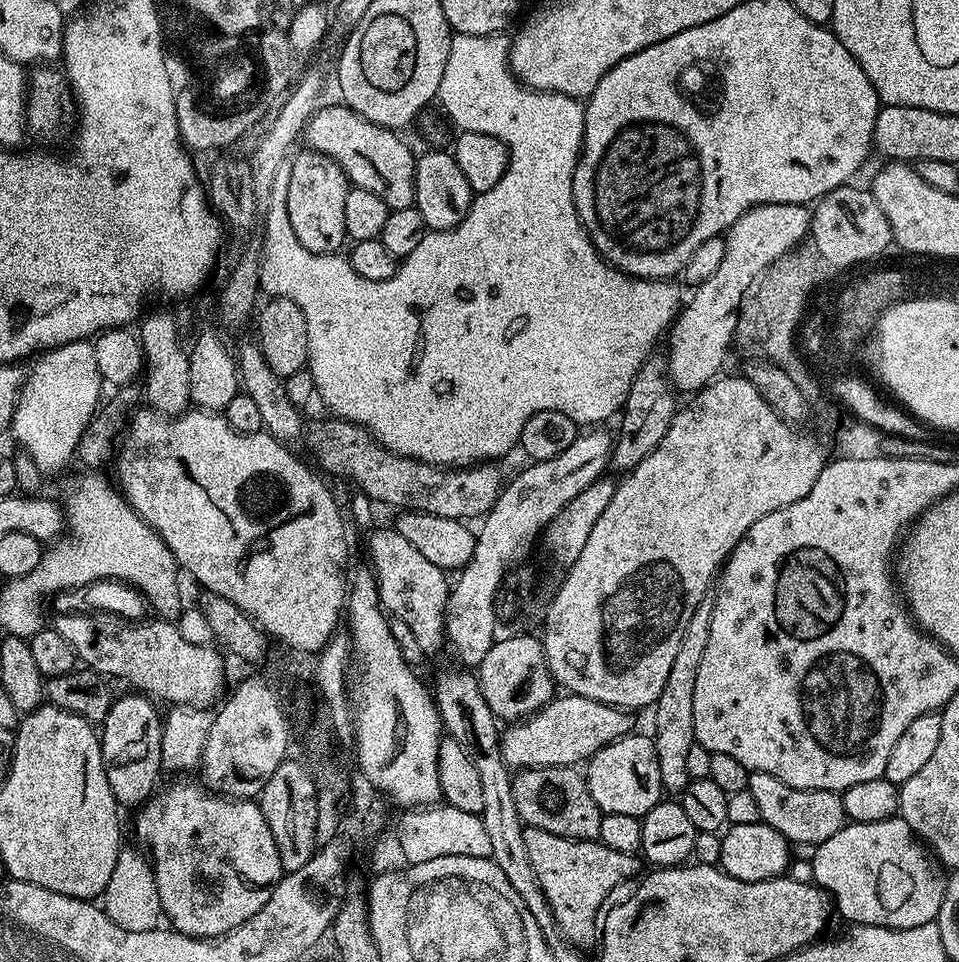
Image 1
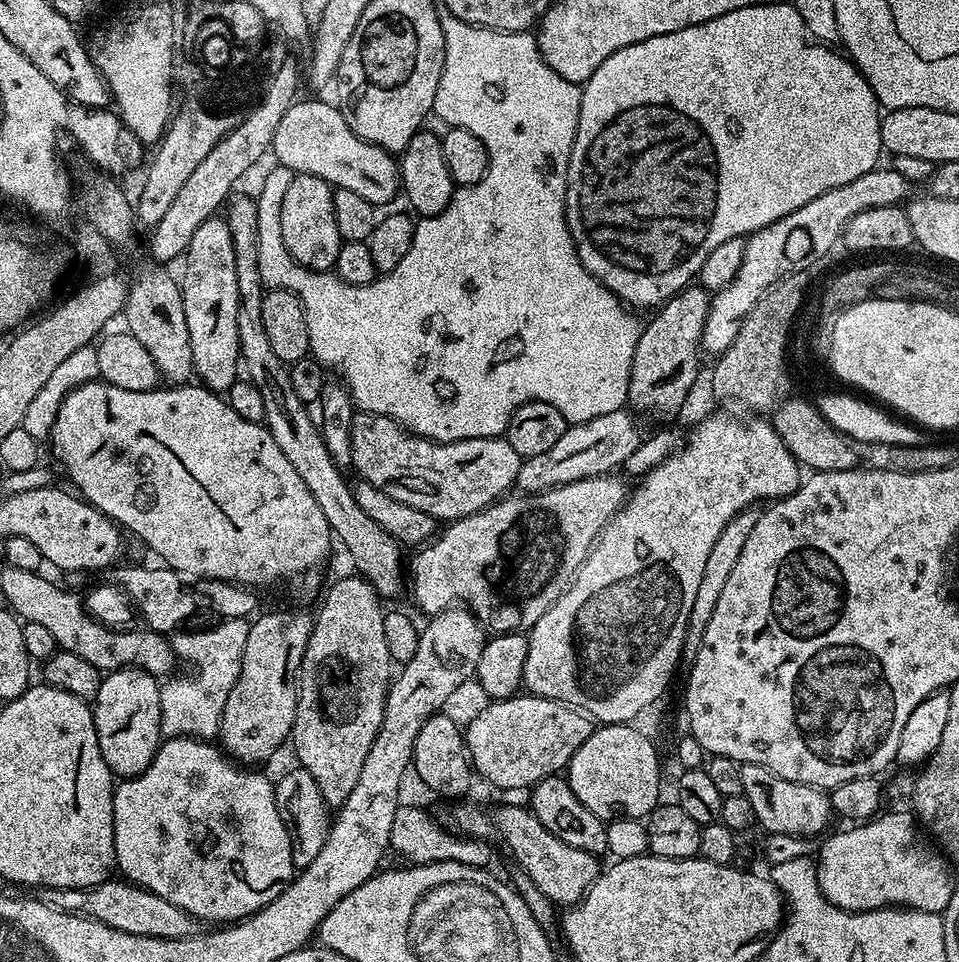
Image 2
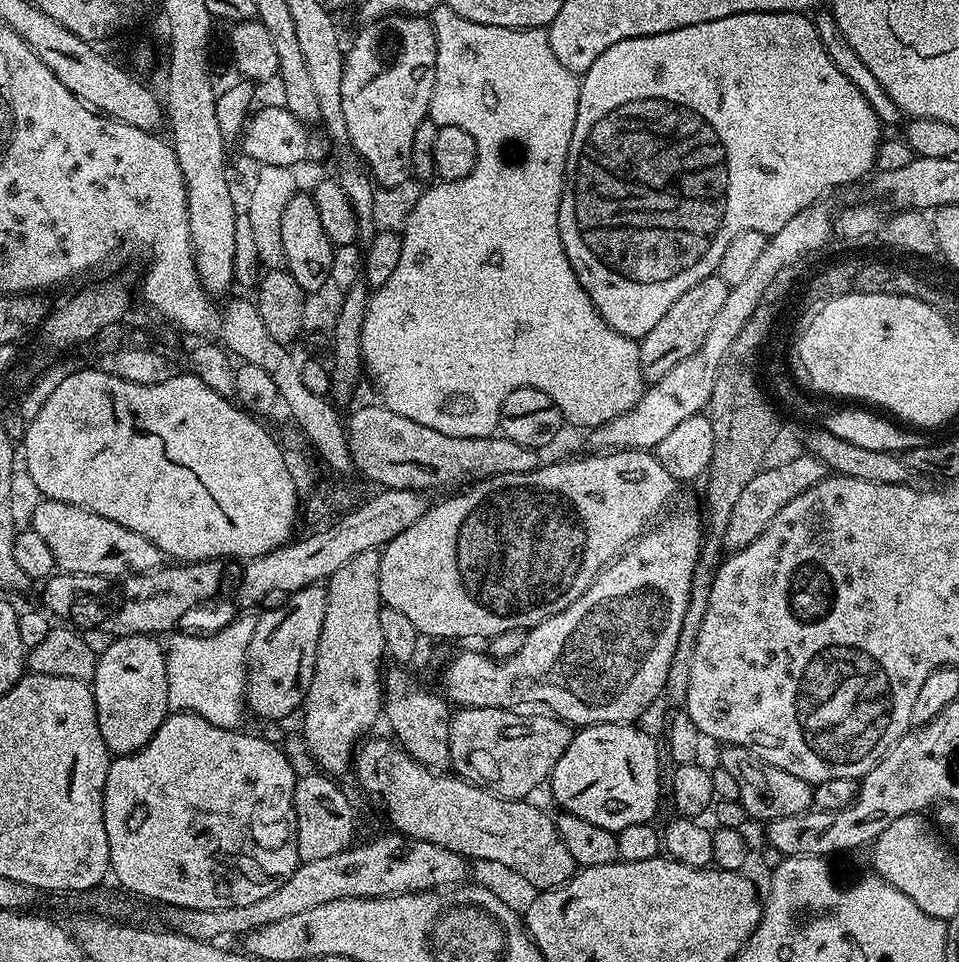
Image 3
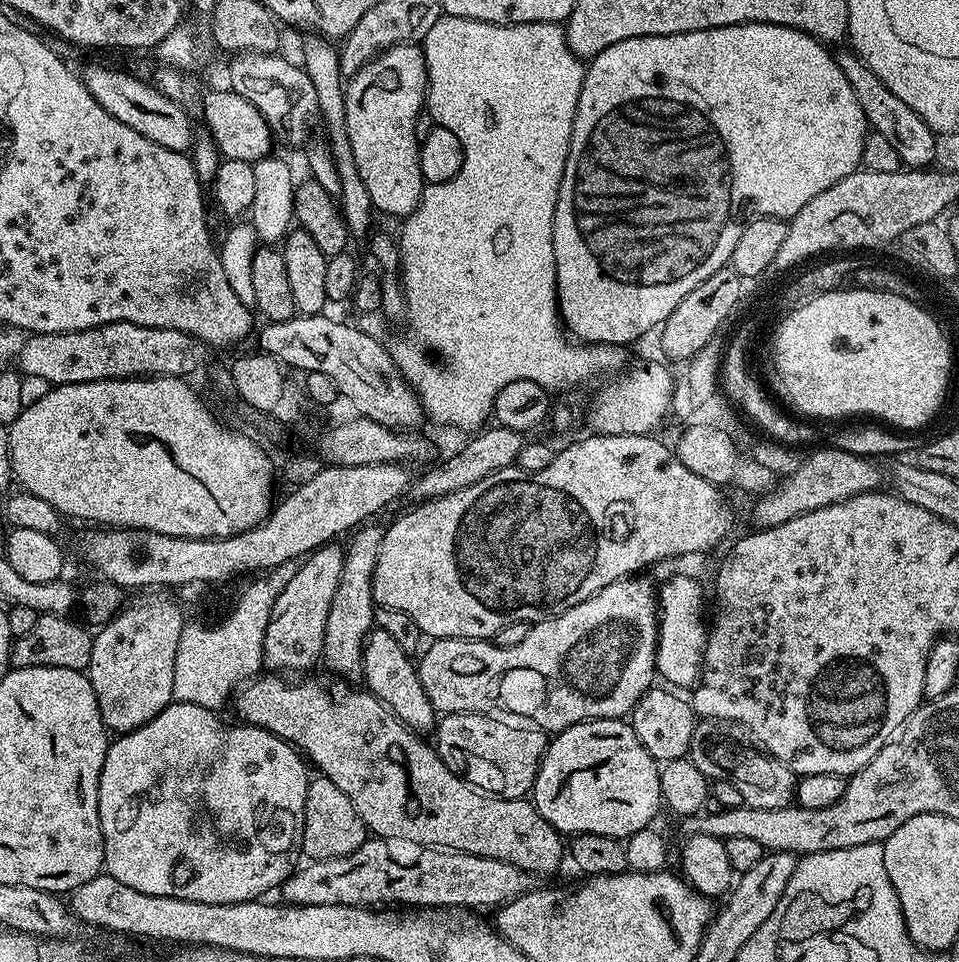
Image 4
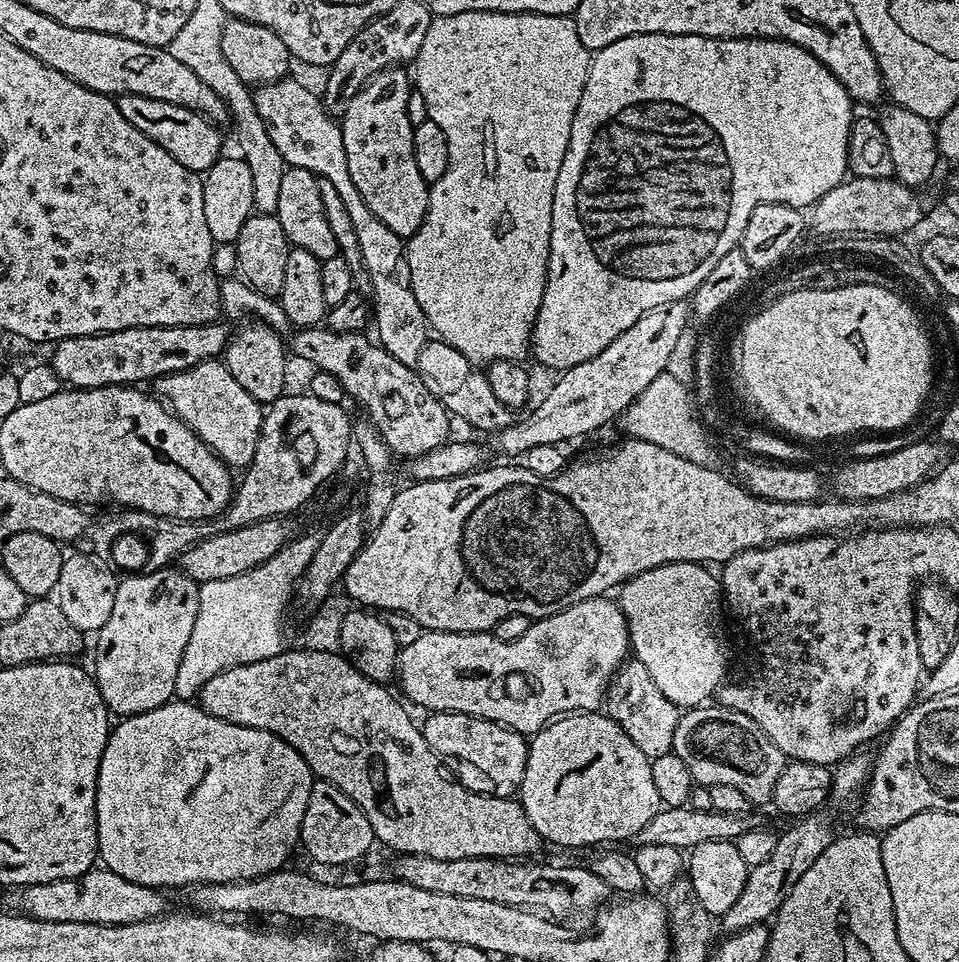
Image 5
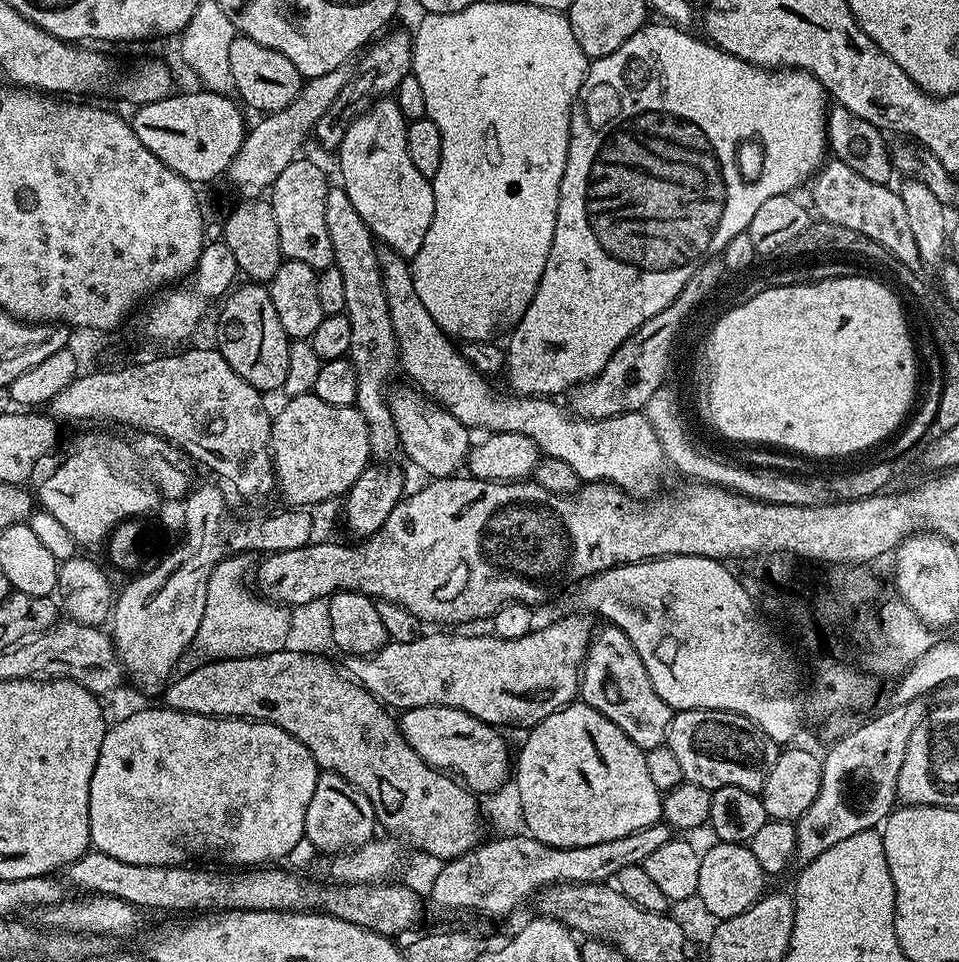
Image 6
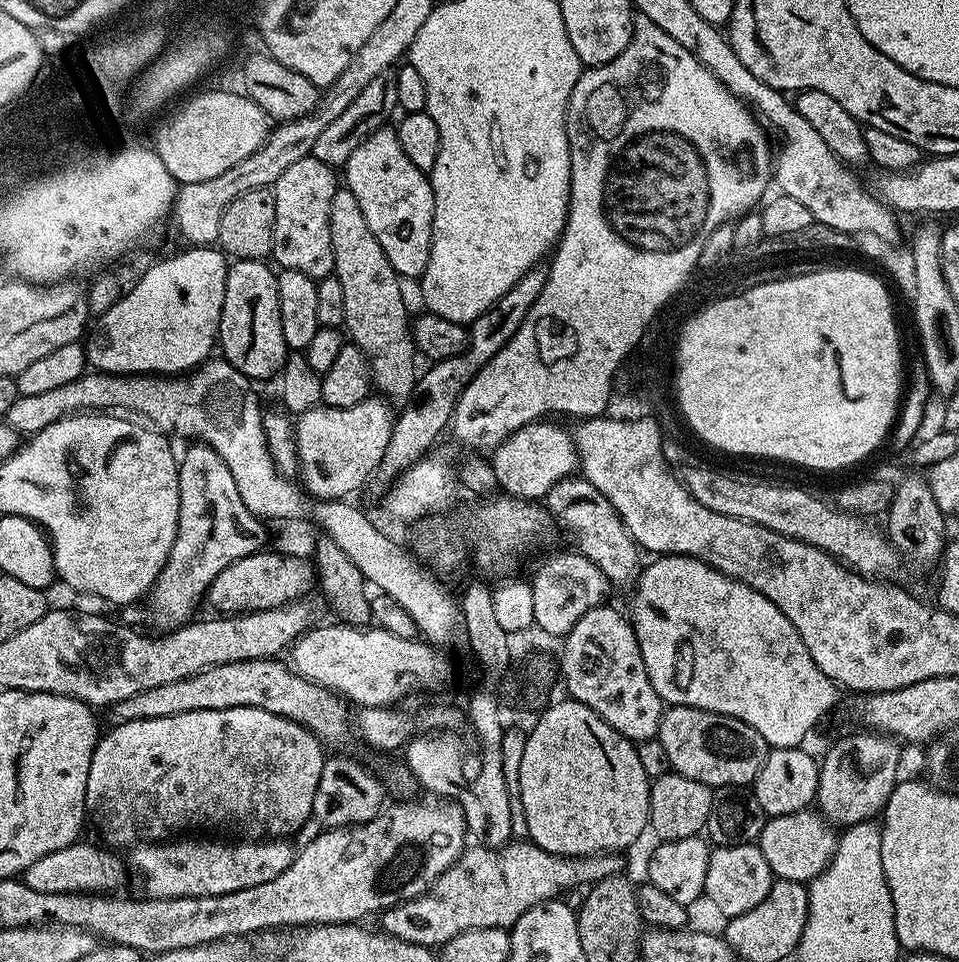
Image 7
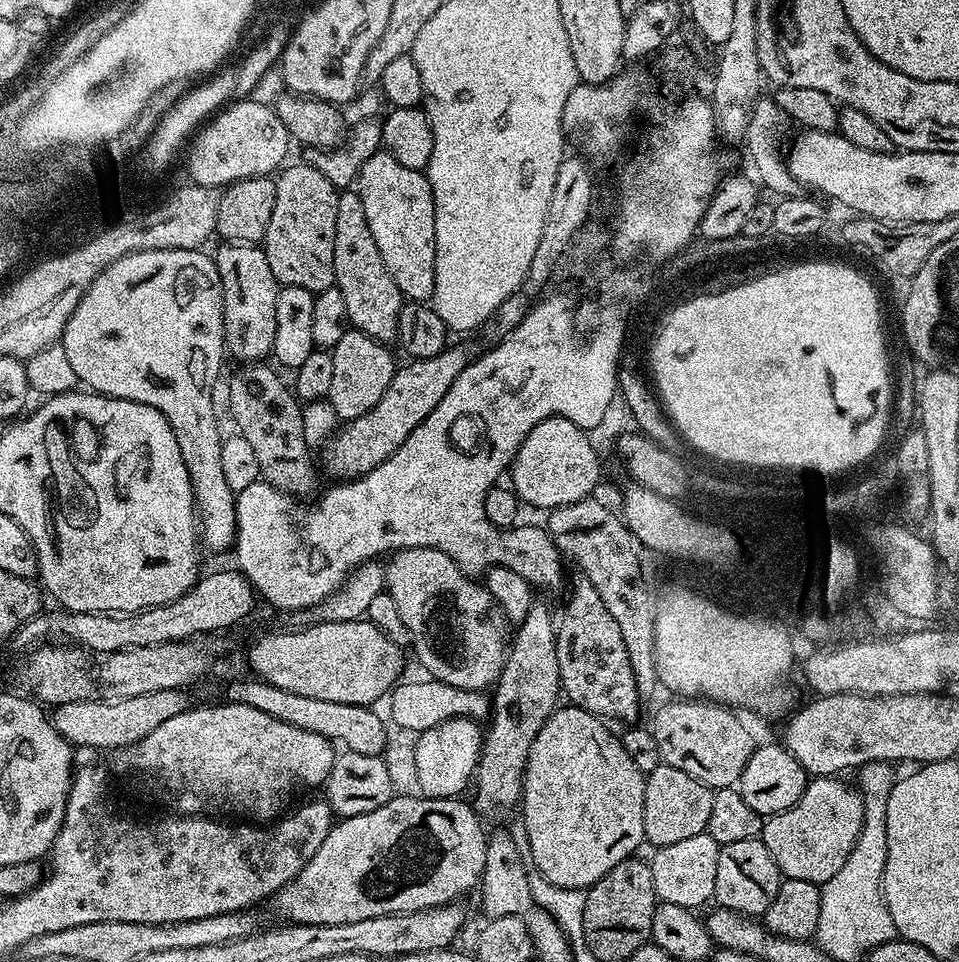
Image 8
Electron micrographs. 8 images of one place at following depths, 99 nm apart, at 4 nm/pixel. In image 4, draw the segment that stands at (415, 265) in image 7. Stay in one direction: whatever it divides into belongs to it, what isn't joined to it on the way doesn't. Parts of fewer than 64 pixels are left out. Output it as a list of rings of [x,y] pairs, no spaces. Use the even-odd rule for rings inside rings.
[[[415,43],[387,48],[362,65],[347,81],[344,90],[346,134],[358,173],[377,213],[406,217],[415,210],[424,193],[426,181],[420,172],[416,119],[425,107],[427,95],[424,53]]]

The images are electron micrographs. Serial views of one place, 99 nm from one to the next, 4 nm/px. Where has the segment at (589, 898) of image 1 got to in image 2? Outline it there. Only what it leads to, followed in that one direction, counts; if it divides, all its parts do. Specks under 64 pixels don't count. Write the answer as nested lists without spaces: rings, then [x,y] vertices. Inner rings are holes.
[[[508,804],[500,808],[492,816],[492,828],[500,835],[502,843],[508,847],[508,852],[517,860],[519,871],[525,872],[557,906],[575,906],[588,892],[602,871],[602,864],[597,857],[586,854],[586,850],[574,850],[574,846],[566,846],[554,834],[550,834],[538,822],[531,807],[519,808],[516,804]]]

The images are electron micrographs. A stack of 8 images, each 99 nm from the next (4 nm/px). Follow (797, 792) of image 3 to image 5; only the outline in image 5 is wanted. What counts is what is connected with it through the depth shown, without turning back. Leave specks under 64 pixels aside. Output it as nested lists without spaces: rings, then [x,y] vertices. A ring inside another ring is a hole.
[[[712,706],[689,708],[681,715],[678,730],[674,730],[672,751],[678,758],[682,758],[682,762],[686,762],[686,766],[690,766],[690,774],[697,785],[734,786],[742,790],[742,794],[746,794],[746,798],[753,805],[767,805],[776,789],[778,774],[782,774],[786,763],[782,750],[778,750],[778,746],[770,742],[770,738],[762,730],[762,726],[754,722],[754,718],[746,718],[746,714],[738,714],[723,706],[708,707]]]

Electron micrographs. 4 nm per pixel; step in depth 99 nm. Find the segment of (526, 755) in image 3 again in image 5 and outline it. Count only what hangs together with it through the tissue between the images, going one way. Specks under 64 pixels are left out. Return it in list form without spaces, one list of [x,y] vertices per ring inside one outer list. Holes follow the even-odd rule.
[[[433,712],[427,718],[428,721],[423,721],[422,731],[430,750],[434,750],[462,786],[487,796],[512,798],[519,793],[528,757],[525,733],[461,712]]]

